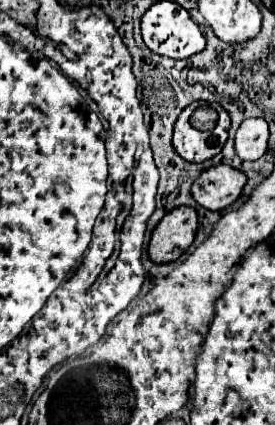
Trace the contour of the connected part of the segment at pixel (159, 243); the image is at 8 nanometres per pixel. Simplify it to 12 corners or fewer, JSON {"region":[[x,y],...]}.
{"region":[[172,209],[156,225],[148,253],[176,261],[194,241],[198,215]]}

